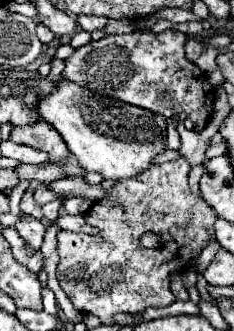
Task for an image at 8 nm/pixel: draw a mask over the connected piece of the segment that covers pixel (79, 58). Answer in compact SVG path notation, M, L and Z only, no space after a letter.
M138 30L130 32L130 34L108 34L100 40L92 40L88 44L76 48L74 54L66 60L66 68L64 68L62 76L70 82L76 82L78 86L86 86L92 92L128 102L132 106L152 110L166 118L172 118L174 114L184 112L194 122L194 132L202 132L214 112L214 90L212 90L206 74L198 66L194 66L194 62L190 62L186 58L186 52L184 52L186 40L188 40L188 36L178 30L166 30L160 34L138 32Z

